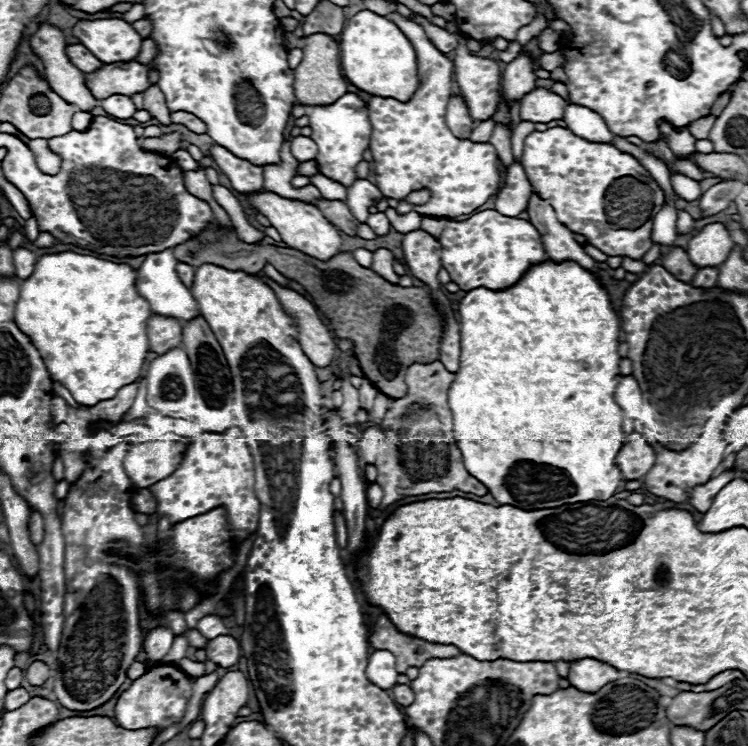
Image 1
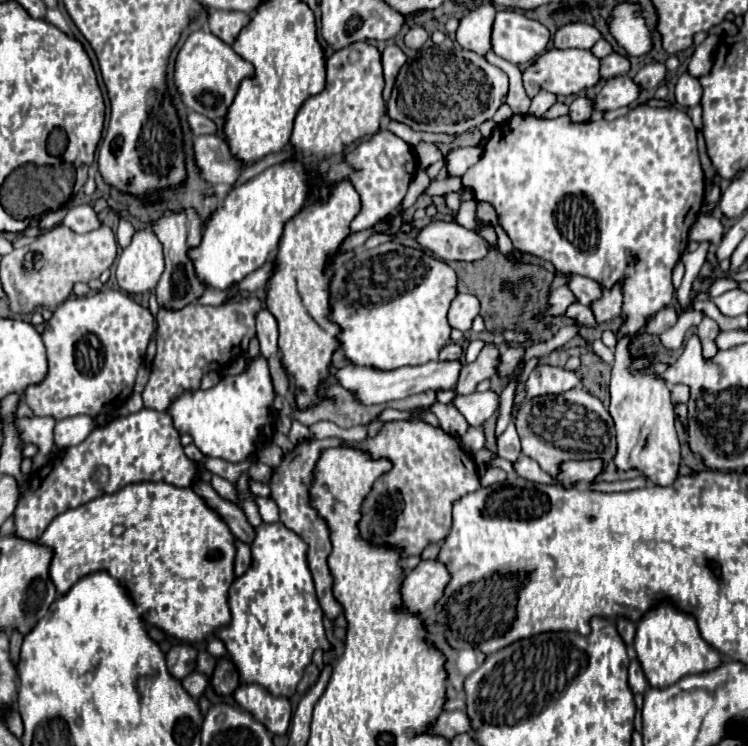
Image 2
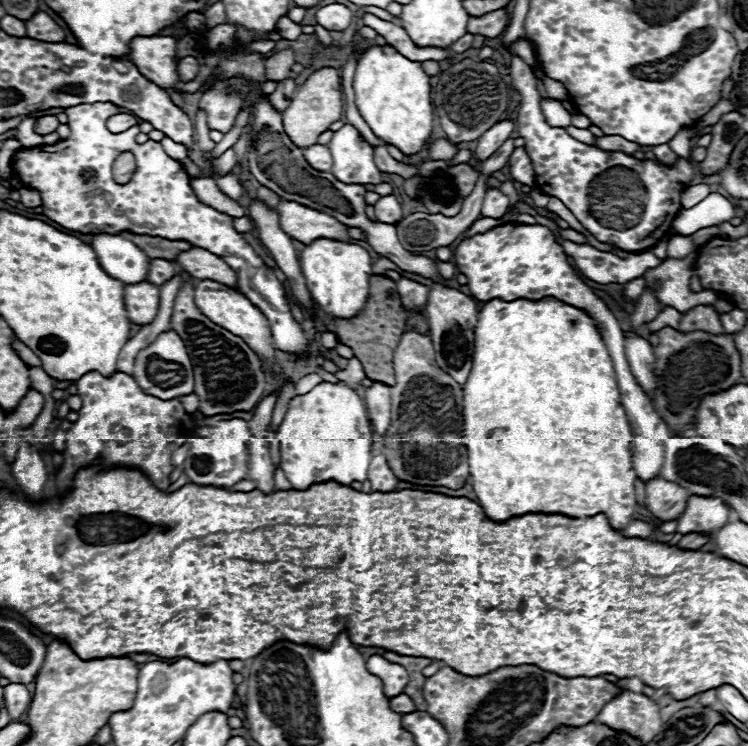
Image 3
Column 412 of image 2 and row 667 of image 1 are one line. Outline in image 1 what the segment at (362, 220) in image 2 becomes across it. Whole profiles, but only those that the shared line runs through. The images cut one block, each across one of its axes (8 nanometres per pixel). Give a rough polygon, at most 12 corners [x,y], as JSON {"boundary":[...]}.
{"boundary":[[154,666],[120,694],[124,730],[166,730],[184,718],[192,684]]}

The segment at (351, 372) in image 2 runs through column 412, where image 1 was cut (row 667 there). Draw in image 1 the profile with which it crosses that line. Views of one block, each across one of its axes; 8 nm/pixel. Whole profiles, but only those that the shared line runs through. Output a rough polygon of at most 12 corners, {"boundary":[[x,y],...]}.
{"boundary":[[388,650],[368,658],[366,678],[388,690],[396,684],[396,660]]}

